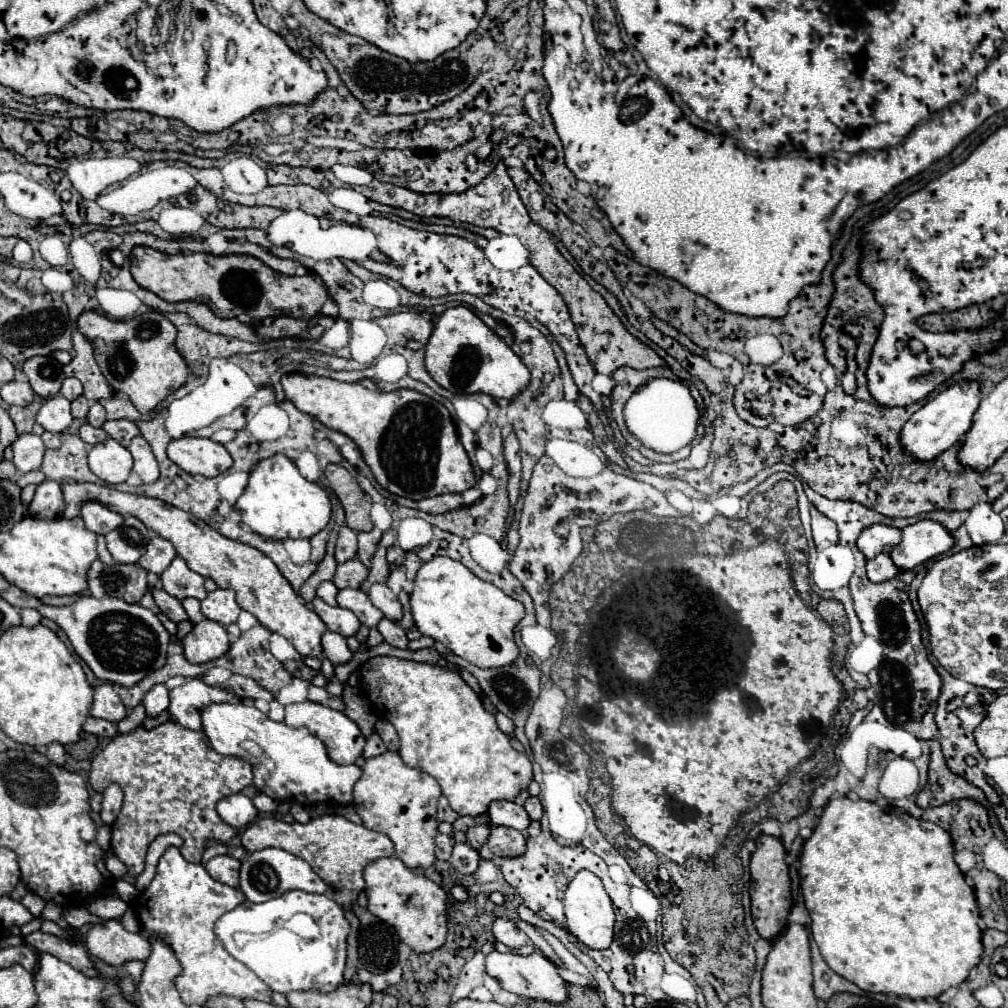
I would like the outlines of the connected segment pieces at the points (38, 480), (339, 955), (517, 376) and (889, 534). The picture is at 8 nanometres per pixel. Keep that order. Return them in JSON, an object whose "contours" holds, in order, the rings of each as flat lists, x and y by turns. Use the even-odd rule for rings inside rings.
{"contours":[[[34,470,34,472,26,472,16,484,18,484,20,488,24,488,24,486,28,486,28,484,42,484,44,480,46,480,44,472,42,472,42,470]],[[290,890,274,900,254,904,250,900,238,904,234,910,222,914,214,924,216,936,222,940,224,950,238,962,246,964,260,980,264,980,274,992,286,994,292,990,316,990,332,992,344,982,346,968,346,938,350,932,350,922,344,910,326,894,310,894,302,890]],[[466,306,448,308,438,318,424,350,430,376,454,394,484,392,492,398,514,398,530,382,530,370,520,356]],[[872,524,870,528,864,528,860,532,858,548,870,560,880,552,890,552,894,546,900,544,900,540,902,540,902,532,898,528,888,524]]]}

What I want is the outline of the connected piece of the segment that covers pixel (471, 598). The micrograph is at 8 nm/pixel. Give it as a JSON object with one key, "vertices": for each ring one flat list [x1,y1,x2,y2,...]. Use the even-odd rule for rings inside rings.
{"vertices":[[436,556,426,562,416,574,410,604,416,628,424,636,440,640,450,652,470,664,478,668,500,668,518,658,514,628,524,618,524,606,494,584,480,580,464,564,448,556]]}

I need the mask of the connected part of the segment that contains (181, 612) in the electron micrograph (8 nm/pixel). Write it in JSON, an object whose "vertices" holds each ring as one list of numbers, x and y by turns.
{"vertices":[[150,590,150,592,152,592,152,596,154,596,158,608,160,608,170,620,174,620,174,622,188,620,188,614,186,614,186,610,182,608,182,604,180,604,178,598,170,596,166,590]]}

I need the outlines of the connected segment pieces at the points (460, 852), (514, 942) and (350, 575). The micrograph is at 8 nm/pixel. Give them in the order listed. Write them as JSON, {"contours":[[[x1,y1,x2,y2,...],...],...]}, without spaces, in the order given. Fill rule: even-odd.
{"contours":[[[456,844,450,856,450,864,462,872,462,874,474,874,480,862,480,854,478,850,474,850,470,844]],[[498,918,492,926,492,932,494,932,494,938,510,948,520,948,524,944,528,944,528,936,516,926,514,920,508,920,508,918]],[[348,560,344,564,338,564,336,576,334,576,334,584,342,590,342,588,360,588,360,584,366,580,368,576,368,568,358,560]]]}

